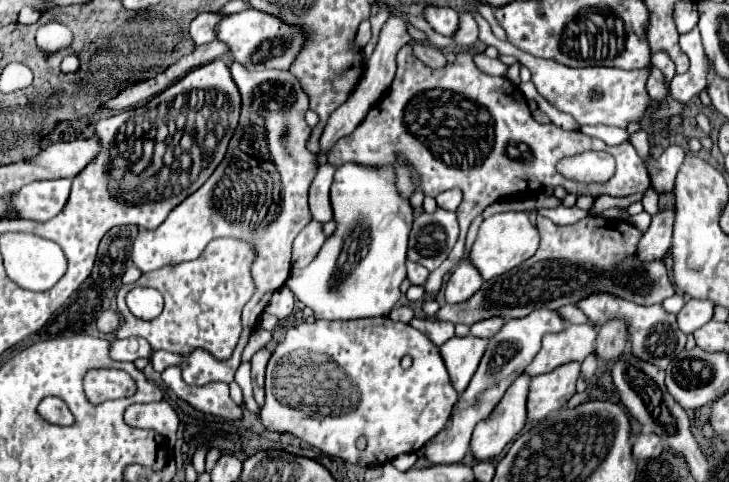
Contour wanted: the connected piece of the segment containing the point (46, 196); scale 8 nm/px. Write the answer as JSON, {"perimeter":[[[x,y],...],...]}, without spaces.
{"perimeter":[[[43,180],[27,184],[25,188],[21,188],[21,192],[15,194],[13,206],[21,214],[21,218],[45,222],[63,210],[69,198],[69,188],[71,180]]]}

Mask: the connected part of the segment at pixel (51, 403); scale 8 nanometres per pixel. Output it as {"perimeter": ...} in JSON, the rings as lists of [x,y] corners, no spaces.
{"perimeter":[[[49,396],[49,398],[43,398],[37,412],[49,420],[51,424],[59,424],[59,426],[71,426],[75,422],[73,414],[69,412],[67,404],[61,400],[61,398],[55,398],[55,396]]]}

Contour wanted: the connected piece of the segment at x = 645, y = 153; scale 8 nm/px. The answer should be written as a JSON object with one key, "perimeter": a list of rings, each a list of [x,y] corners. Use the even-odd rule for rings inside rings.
{"perimeter":[[[641,130],[641,132],[633,134],[633,136],[631,136],[631,144],[635,146],[637,154],[643,158],[645,168],[649,168],[649,164],[647,164],[647,158],[649,158],[649,140],[647,140],[647,132]]]}

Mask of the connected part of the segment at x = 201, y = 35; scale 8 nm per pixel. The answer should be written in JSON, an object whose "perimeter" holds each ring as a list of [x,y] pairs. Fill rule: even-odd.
{"perimeter":[[[205,12],[205,14],[199,14],[191,26],[189,26],[189,34],[193,38],[193,42],[197,46],[201,44],[207,44],[207,42],[213,42],[217,38],[217,32],[215,28],[219,26],[219,22],[223,20],[225,16],[221,12]]]}

